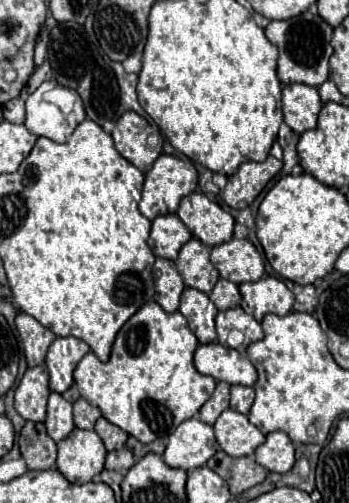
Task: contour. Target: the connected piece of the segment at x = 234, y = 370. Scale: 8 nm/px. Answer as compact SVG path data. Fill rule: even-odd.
M218 342L200 344L194 352L194 366L200 374L212 376L216 382L242 386L254 386L256 382L256 368L248 356Z

